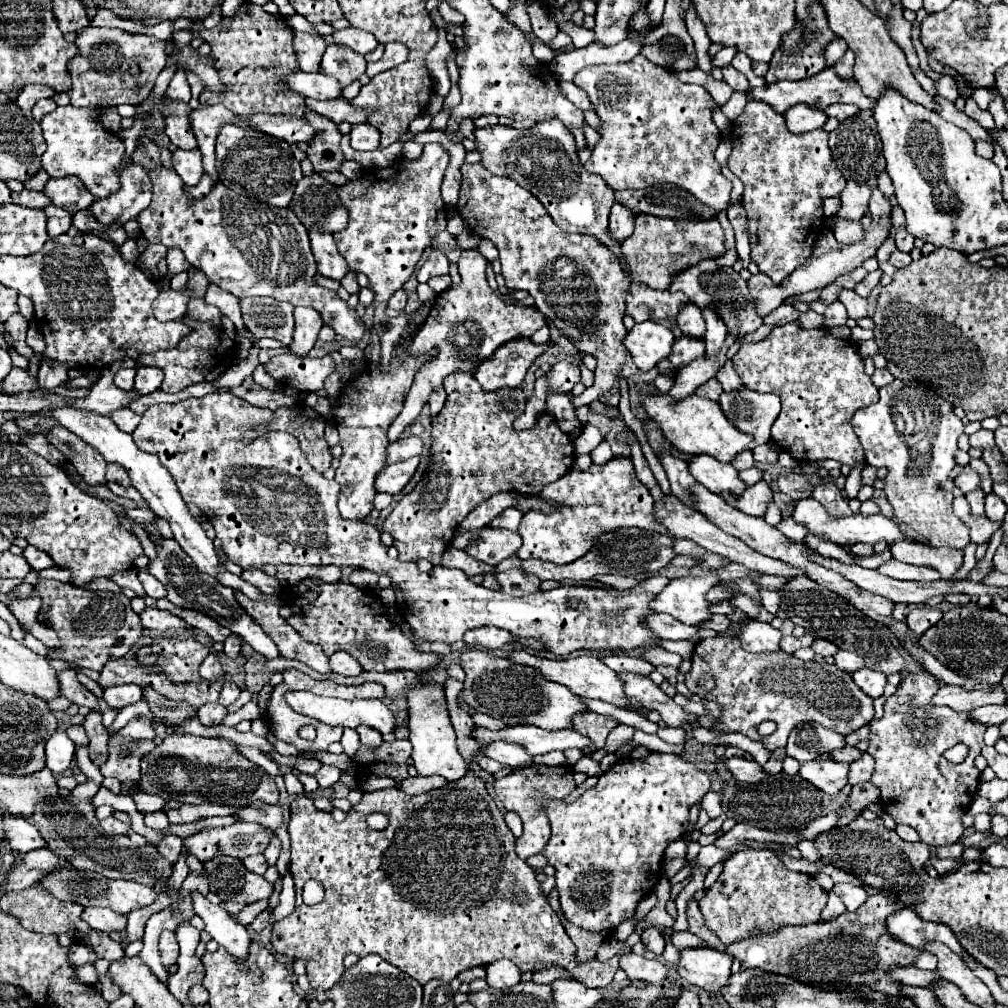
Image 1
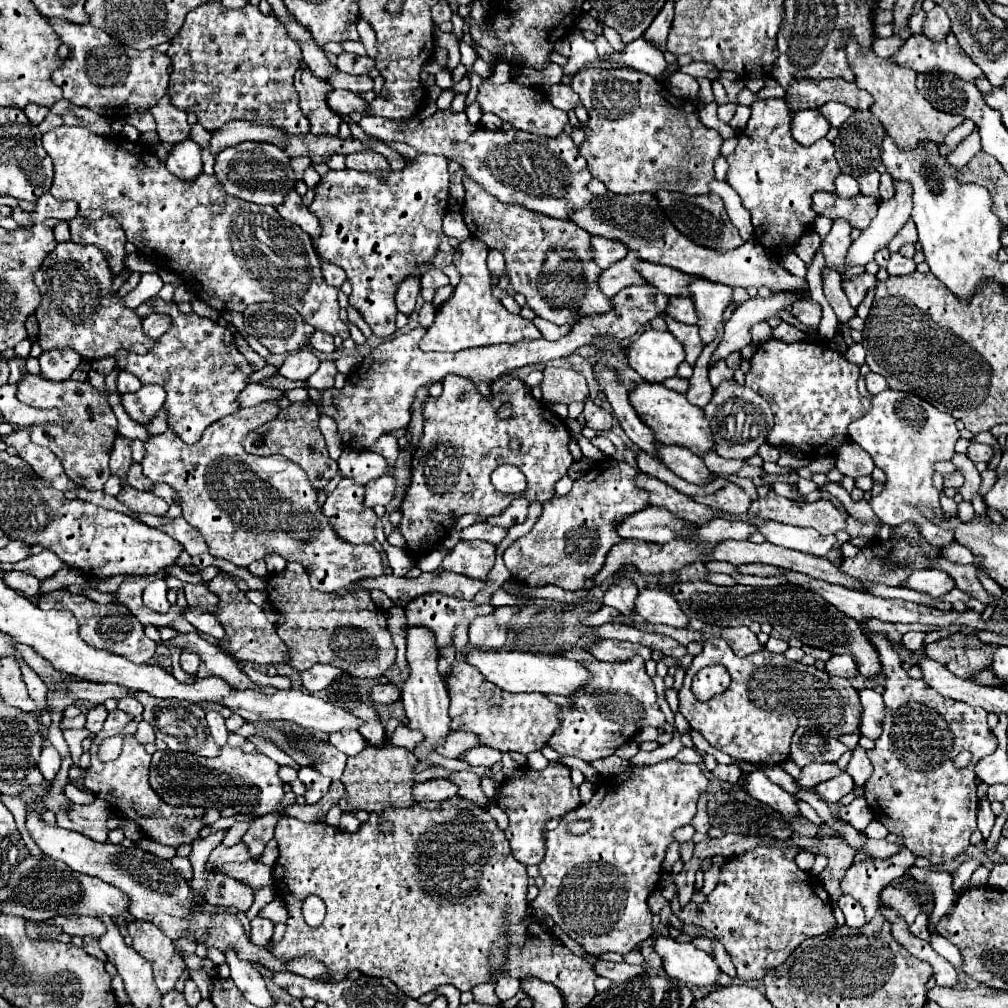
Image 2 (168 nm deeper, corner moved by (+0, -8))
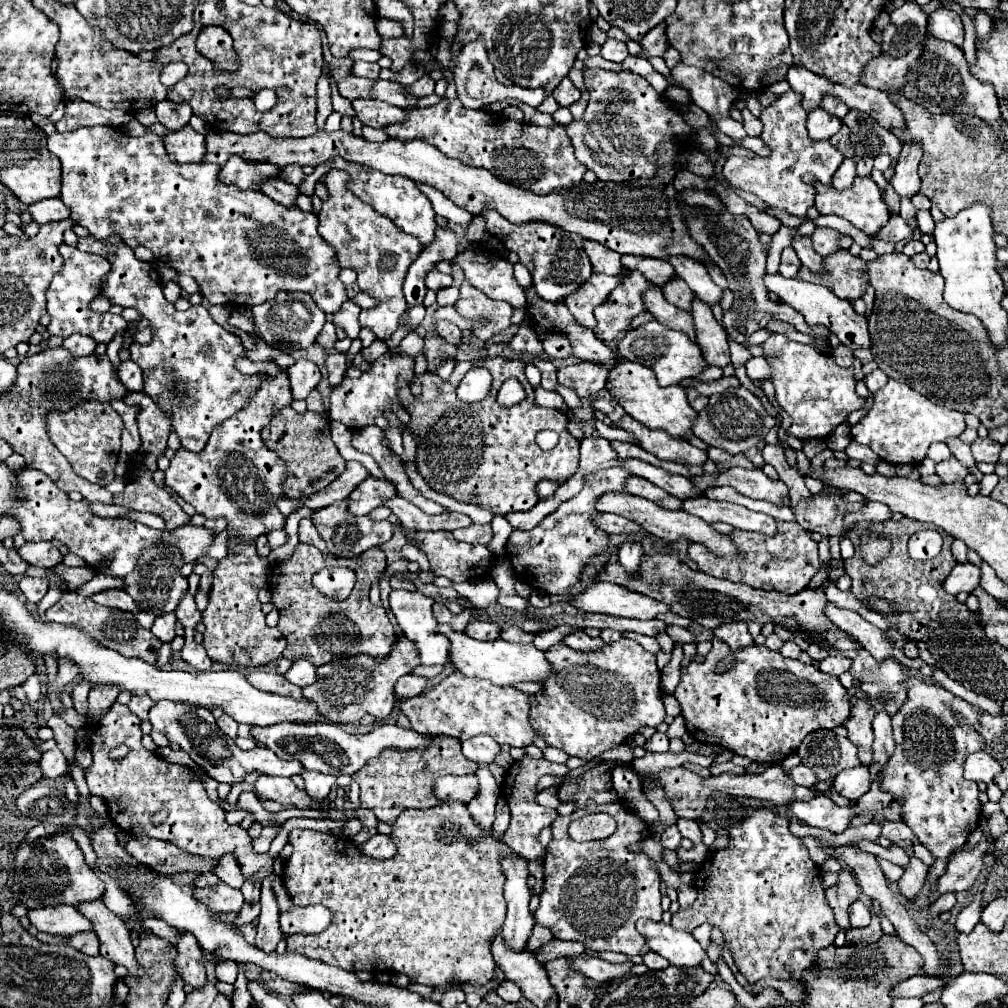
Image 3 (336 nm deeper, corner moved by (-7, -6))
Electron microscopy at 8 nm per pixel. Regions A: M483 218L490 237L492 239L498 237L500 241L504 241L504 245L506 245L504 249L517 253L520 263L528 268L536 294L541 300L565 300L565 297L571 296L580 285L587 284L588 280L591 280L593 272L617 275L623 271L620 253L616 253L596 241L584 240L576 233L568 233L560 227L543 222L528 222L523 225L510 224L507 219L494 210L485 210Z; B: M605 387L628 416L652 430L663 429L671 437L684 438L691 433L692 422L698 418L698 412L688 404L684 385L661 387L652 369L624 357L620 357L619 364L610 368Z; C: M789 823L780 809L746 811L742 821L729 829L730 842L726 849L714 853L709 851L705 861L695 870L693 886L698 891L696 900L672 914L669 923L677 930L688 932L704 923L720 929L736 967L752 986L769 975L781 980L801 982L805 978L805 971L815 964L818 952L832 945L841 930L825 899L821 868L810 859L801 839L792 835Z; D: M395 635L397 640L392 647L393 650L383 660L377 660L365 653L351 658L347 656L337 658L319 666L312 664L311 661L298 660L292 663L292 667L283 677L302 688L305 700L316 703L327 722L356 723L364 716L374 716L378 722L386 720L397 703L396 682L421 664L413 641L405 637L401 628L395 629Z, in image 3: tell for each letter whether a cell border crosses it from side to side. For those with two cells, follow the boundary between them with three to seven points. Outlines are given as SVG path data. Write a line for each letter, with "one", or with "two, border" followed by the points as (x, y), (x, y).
A: two, border (585, 240), (582, 244), (583, 250), (590, 261), (593, 271)
B: one
C: one
D: two, border (317, 666), (315, 680), (302, 688)

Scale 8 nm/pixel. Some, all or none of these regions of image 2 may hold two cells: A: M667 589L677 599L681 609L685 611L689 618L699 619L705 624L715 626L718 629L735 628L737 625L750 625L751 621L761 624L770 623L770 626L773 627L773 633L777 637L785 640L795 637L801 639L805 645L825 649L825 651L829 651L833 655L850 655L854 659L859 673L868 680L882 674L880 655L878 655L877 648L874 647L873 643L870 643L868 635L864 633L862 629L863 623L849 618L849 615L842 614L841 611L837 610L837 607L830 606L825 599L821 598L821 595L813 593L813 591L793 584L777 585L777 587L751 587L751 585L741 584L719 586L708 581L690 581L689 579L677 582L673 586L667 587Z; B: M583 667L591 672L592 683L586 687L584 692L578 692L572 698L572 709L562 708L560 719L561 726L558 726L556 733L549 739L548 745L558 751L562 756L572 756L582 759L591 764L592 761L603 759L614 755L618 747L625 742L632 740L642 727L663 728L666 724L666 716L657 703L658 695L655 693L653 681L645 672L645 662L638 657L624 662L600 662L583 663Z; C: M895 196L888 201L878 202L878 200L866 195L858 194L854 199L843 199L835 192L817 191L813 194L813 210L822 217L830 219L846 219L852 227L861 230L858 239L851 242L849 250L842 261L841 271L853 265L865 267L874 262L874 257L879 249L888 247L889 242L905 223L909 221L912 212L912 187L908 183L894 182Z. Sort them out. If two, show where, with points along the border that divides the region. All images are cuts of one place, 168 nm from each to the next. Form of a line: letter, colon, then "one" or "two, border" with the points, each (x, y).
A: one
B: one
C: two, border (878, 202), (876, 213), (865, 228), (861, 230)

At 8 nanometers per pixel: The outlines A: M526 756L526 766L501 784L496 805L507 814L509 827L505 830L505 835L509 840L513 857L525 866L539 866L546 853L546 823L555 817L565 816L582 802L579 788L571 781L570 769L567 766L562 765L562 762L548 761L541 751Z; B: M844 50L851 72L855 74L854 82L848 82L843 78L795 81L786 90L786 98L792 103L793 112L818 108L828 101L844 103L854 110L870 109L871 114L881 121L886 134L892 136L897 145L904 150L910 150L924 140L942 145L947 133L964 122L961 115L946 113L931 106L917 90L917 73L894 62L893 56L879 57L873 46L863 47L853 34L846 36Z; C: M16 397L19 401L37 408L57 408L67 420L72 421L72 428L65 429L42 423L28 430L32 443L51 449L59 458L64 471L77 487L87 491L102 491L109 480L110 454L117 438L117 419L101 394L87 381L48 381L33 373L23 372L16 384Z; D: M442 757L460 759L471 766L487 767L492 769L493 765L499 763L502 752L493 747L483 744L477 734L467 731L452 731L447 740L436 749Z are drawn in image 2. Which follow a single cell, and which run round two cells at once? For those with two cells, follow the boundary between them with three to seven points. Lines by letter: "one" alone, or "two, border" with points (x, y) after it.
A: two, border (549, 761), (541, 770), (525, 767)
B: two, border (854, 81), (872, 97), (873, 101), (870, 108)
C: one
D: two, border (484, 744), (466, 750), (457, 757)

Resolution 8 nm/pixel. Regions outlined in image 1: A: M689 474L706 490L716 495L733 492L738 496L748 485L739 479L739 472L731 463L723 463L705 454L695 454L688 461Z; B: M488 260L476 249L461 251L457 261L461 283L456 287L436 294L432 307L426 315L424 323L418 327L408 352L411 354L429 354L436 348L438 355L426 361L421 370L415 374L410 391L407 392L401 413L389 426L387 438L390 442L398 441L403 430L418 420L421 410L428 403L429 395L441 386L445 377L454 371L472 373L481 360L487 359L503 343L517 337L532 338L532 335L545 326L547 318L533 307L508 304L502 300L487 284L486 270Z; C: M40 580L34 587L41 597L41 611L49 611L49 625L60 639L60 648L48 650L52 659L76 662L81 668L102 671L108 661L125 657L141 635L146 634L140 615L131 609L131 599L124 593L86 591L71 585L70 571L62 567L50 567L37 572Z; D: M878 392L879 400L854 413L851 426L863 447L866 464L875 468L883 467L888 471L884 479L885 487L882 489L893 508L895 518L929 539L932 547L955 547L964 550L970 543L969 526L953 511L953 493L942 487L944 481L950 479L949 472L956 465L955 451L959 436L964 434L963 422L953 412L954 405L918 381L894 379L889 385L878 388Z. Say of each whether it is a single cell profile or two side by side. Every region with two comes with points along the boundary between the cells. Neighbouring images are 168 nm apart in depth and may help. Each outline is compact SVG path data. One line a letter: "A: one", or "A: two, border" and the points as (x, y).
A: one
B: one
C: two, border (40, 579), (49, 578), (69, 582)
D: one

